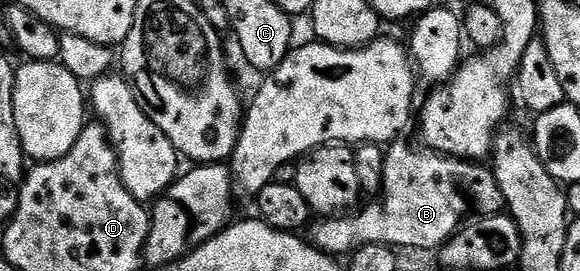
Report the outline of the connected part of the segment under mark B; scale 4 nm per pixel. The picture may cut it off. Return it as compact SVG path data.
M389 144L384 155L380 205L372 205L361 213L332 215L321 220L324 222L317 227L314 238L317 249L329 255L348 255L364 245L436 251L460 228L468 205L473 205L480 215L499 214L505 208L496 174L487 164L441 155L427 147L415 149L400 144Z

